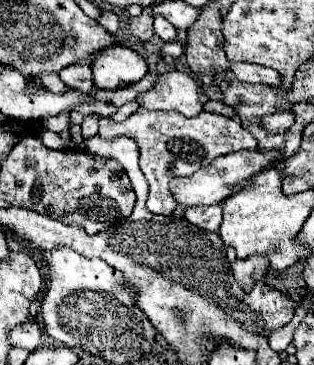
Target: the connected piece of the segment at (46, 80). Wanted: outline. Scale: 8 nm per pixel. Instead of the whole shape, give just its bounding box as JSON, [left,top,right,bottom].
[40,73,70,93]

